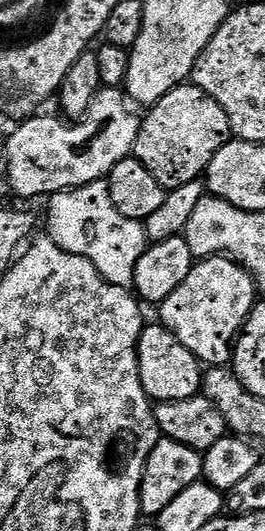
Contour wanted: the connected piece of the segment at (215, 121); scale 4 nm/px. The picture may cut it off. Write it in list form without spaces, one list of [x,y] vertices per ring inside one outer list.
[[[184,82],[173,90],[169,90],[169,94],[165,94],[165,98],[150,105],[146,112],[147,117],[144,115],[139,122],[139,133],[133,156],[134,159],[141,162],[141,166],[145,166],[145,170],[149,170],[149,174],[153,174],[153,178],[157,178],[157,182],[161,182],[163,188],[168,190],[180,188],[200,179],[206,173],[209,162],[213,162],[217,150],[224,148],[228,140],[232,139],[229,114],[225,114],[225,110],[221,110],[217,98],[209,98],[209,94],[205,94],[205,90],[201,90],[190,82]]]

